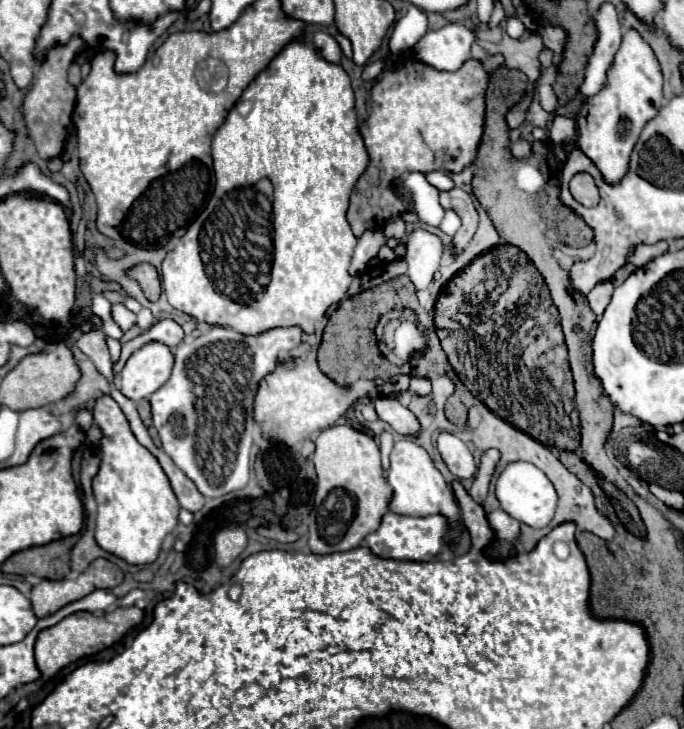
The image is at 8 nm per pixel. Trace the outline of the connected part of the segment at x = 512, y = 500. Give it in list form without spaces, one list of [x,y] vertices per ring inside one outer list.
[[[524,461],[510,463],[500,473],[500,477],[496,481],[496,497],[508,515],[512,515],[520,523],[536,527],[536,529],[546,527],[552,521],[556,501],[558,501],[558,495],[554,491],[554,485],[550,483],[550,479],[536,465],[524,463]]]

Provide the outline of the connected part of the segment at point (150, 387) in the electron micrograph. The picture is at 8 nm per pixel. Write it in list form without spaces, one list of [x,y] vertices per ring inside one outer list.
[[[146,343],[130,355],[118,375],[118,389],[132,401],[150,397],[170,377],[174,357],[170,347],[162,343]]]

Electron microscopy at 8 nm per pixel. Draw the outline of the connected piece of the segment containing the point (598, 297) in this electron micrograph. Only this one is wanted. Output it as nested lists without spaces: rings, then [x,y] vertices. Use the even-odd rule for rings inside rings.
[[[602,281],[586,295],[588,305],[596,315],[604,313],[604,309],[608,307],[608,303],[612,299],[612,291],[614,291],[614,285],[610,281]]]

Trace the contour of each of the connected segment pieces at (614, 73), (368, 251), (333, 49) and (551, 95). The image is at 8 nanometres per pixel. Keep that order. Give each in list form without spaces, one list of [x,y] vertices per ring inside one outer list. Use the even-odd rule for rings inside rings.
[[[628,29],[622,37],[618,55],[614,57],[614,65],[608,71],[608,85],[594,97],[586,99],[576,115],[574,147],[592,159],[604,183],[616,185],[628,173],[630,153],[640,137],[640,131],[658,113],[660,105],[662,73],[658,59],[650,45],[634,29]]]
[[[364,231],[362,237],[358,239],[354,257],[352,257],[352,265],[350,265],[350,275],[358,275],[364,271],[366,263],[370,261],[370,257],[374,257],[378,253],[378,249],[386,243],[386,235],[384,231]]]
[[[314,31],[314,33],[312,33],[312,45],[318,49],[318,53],[320,53],[326,61],[340,65],[342,51],[340,51],[340,47],[338,47],[338,43],[334,41],[332,35],[328,35],[328,33],[324,33],[324,31]]]
[[[540,85],[538,87],[538,97],[540,97],[540,105],[542,109],[546,109],[548,113],[552,113],[558,105],[558,99],[556,99],[556,93],[552,89],[552,85]]]

